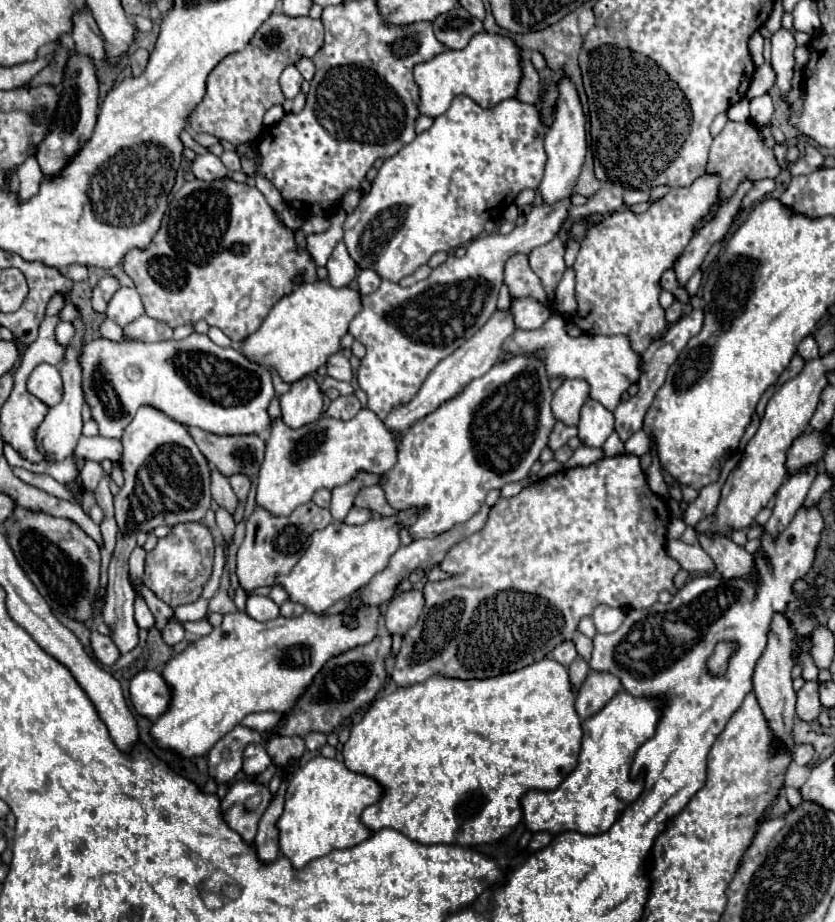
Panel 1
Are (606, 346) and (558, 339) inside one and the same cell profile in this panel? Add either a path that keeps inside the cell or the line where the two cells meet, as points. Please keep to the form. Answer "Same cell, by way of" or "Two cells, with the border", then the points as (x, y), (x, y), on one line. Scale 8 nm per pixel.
Same cell, by way of (579, 353)

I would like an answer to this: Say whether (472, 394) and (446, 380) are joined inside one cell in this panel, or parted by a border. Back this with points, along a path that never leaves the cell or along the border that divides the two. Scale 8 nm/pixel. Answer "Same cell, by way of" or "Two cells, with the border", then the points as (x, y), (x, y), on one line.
Two cells, with the border (413, 424), (435, 411), (435, 409), (438, 409), (442, 404), (445, 404), (445, 401), (456, 397), (473, 379), (485, 375), (500, 359)

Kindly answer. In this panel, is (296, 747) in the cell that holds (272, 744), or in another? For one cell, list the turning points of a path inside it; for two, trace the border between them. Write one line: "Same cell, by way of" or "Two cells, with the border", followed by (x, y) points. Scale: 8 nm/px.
Same cell, by way of (284, 745)

